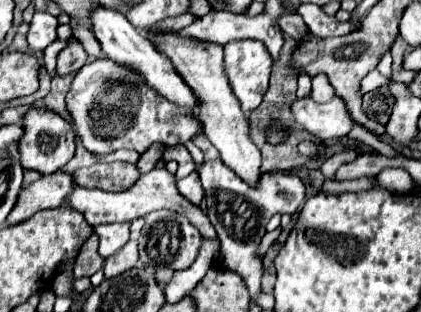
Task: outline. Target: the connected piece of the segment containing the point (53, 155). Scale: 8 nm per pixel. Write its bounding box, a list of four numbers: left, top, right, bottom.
[19,109,75,175]

